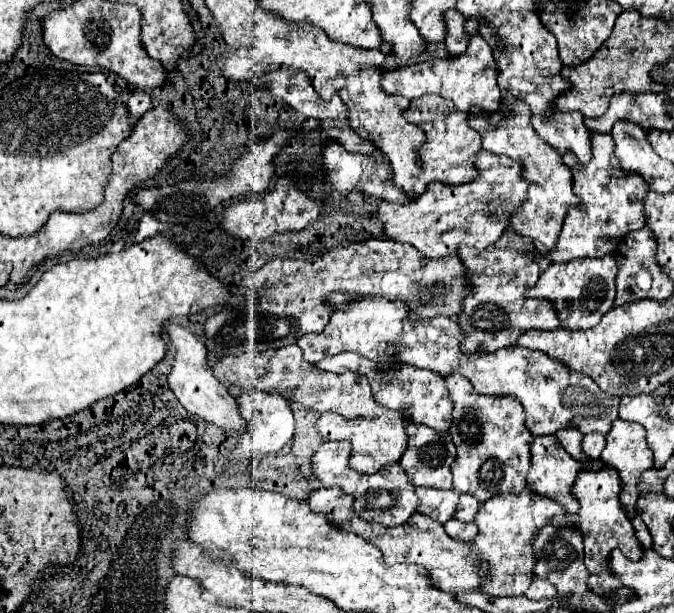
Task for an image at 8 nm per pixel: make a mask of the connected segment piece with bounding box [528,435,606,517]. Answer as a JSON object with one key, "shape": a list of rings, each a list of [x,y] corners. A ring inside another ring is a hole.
{"shape":[[[540,435],[540,437],[534,437],[534,443],[532,443],[532,465],[530,465],[530,471],[528,471],[528,485],[532,491],[536,491],[538,495],[542,497],[548,497],[560,505],[564,505],[574,517],[578,515],[578,507],[580,503],[574,499],[572,495],[572,485],[578,477],[578,471],[600,471],[604,469],[606,463],[602,463],[600,459],[594,459],[594,461],[588,461],[586,465],[578,459],[574,459],[560,443],[554,435]]]}

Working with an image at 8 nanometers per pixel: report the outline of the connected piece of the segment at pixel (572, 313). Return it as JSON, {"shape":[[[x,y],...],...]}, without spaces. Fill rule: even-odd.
{"shape":[[[604,255],[604,257],[594,257],[594,259],[584,257],[584,259],[552,263],[540,275],[538,283],[526,291],[526,295],[552,301],[556,305],[562,327],[590,329],[600,323],[606,311],[614,307],[616,275],[618,275],[618,265],[616,265],[614,255]]]}

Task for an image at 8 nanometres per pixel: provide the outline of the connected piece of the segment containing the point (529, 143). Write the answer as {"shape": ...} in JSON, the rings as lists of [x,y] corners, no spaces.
{"shape":[[[508,93],[508,97],[502,99],[504,105],[512,105],[512,117],[498,123],[498,127],[492,127],[486,117],[474,117],[470,115],[470,127],[482,133],[482,147],[486,151],[508,155],[512,159],[522,159],[524,163],[524,179],[528,183],[528,201],[518,209],[518,213],[510,219],[510,227],[524,237],[538,239],[548,249],[556,247],[558,235],[562,231],[562,223],[572,207],[580,207],[578,195],[574,195],[572,189],[572,171],[562,163],[562,157],[558,151],[554,151],[544,139],[538,137],[530,123],[530,109],[522,101],[514,101],[514,97]]]}

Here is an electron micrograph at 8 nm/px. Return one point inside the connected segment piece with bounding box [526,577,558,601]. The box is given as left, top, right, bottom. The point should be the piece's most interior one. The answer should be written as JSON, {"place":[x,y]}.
{"place":[539,589]}

